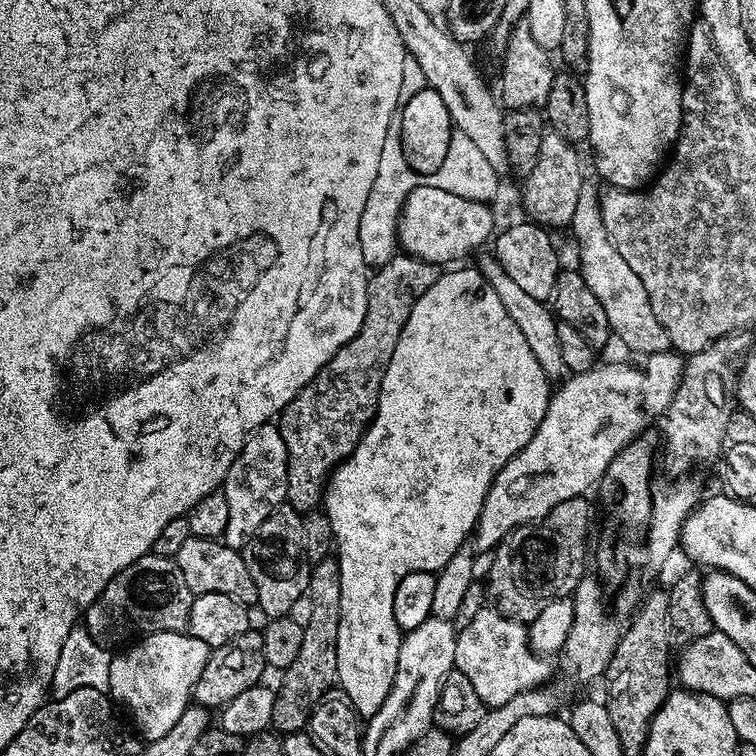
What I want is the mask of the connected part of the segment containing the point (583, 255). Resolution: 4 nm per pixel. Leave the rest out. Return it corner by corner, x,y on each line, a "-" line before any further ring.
585,182
578,194
578,206
574,209
570,225
570,231
576,235
576,242
580,246
579,267
583,271
586,286
590,286
590,290
594,290
594,298
602,302
602,310
606,310
606,318
615,339
620,339
632,352
667,352
670,348
668,335
662,322
654,318
654,310
650,306
646,290
638,286
634,270
626,266
622,254
618,254
611,238
606,234
606,226
600,213
600,198
601,193
596,192
592,182

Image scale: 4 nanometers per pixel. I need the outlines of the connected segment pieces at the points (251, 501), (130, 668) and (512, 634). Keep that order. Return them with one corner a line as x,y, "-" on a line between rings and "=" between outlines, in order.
275,423
263,424
261,428
255,428
242,446
238,458
230,466
222,485
222,491
226,498
226,506
230,506
230,519
226,521
226,530
222,542
226,546
242,550
250,538
254,538
254,530
266,522
266,518
275,508
281,507
288,498
288,455
286,454
286,442
282,442
282,434
=
154,632
112,656
108,692
117,705
128,707
145,741
162,738
182,718
190,706
198,674
206,667
209,651
206,642
184,632
=
486,606
478,610
470,626
459,629
458,671
470,678
474,691
478,698
482,698
484,705
496,708
510,702
514,694
539,688
553,679
551,662
534,648
532,652
531,647
530,632
525,625

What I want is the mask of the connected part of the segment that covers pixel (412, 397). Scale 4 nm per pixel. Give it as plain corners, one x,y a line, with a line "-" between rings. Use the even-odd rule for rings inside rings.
464,266
453,267
440,275
438,282
434,282
434,286
430,286
430,290
426,290
426,294
418,298
414,310
410,310
410,318
398,338
398,346
394,346
394,358
390,358
386,378
382,378
382,390
378,398
376,416
365,428
363,436
356,443
356,449
328,477
322,497
322,508
327,512
332,527
334,552
340,561
342,598
340,599
340,625
336,643
338,650
336,679
339,691
347,696
348,701
352,703
352,709
361,718
370,718
380,709
382,702
386,702
386,694
390,694
390,686
394,682
394,674
398,666
398,650
402,639
398,622
394,622
394,590
398,590
398,582
402,582
402,578
406,578
406,574
411,572
433,574
439,572
446,566
450,550
460,550
465,547
464,539
467,536
469,539
473,535
476,519
480,516
492,481
502,470
502,466
506,466
506,462
510,462
510,458
514,458
514,454
518,454
518,450
522,450
522,446
526,446
526,442
534,438
534,430
538,430
548,405
550,381
542,370
542,366
538,366
538,358
534,358
530,350
530,342
526,342
522,330
514,326
514,318
506,314
506,306
498,302
498,294
494,294
487,278
475,267
460,267

